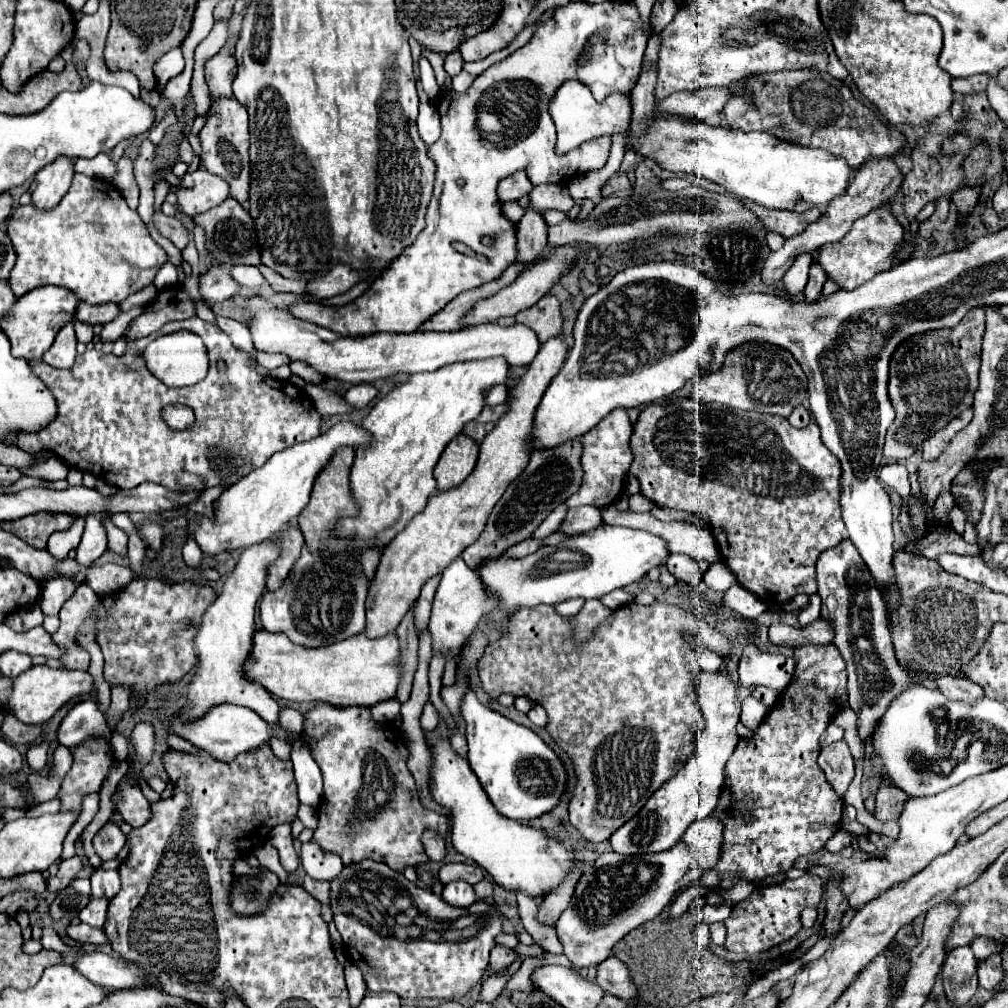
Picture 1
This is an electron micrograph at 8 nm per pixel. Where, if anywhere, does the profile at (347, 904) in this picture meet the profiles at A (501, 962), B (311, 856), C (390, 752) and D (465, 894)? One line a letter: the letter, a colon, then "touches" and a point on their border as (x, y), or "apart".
A: touches (489, 957)
B: touches (338, 874)
C: touches (375, 861)
D: touches (456, 906)

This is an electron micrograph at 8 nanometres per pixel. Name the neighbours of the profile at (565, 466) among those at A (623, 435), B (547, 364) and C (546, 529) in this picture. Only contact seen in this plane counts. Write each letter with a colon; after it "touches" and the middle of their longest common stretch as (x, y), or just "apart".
A: touches (581, 467)
B: touches (496, 503)
C: touches (547, 516)

